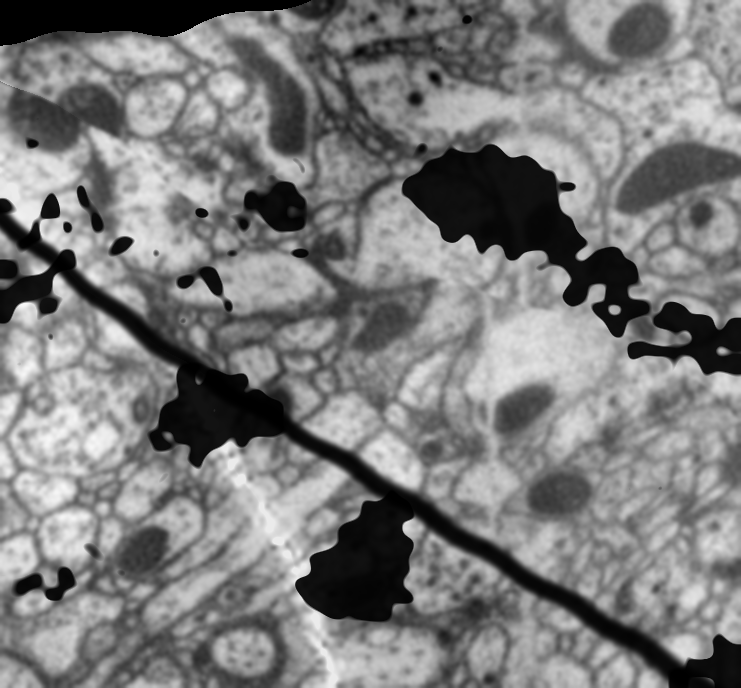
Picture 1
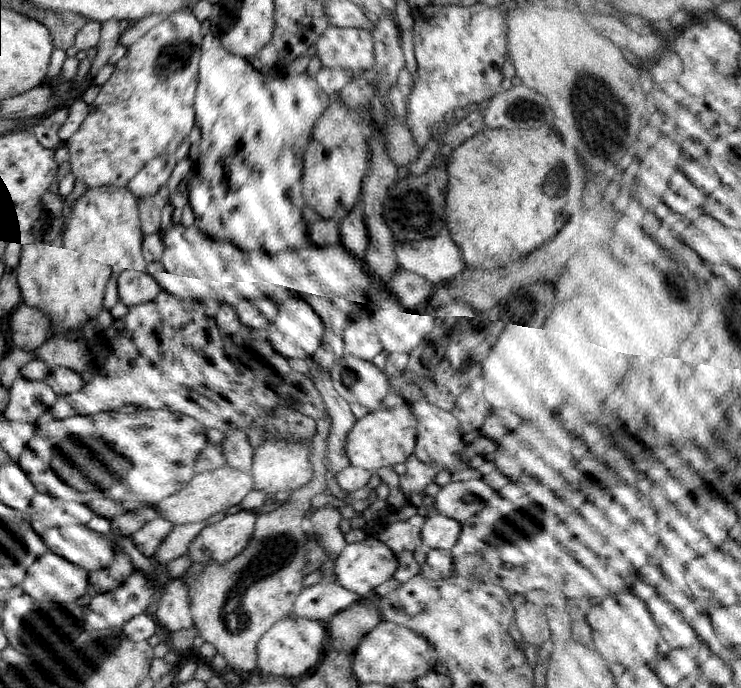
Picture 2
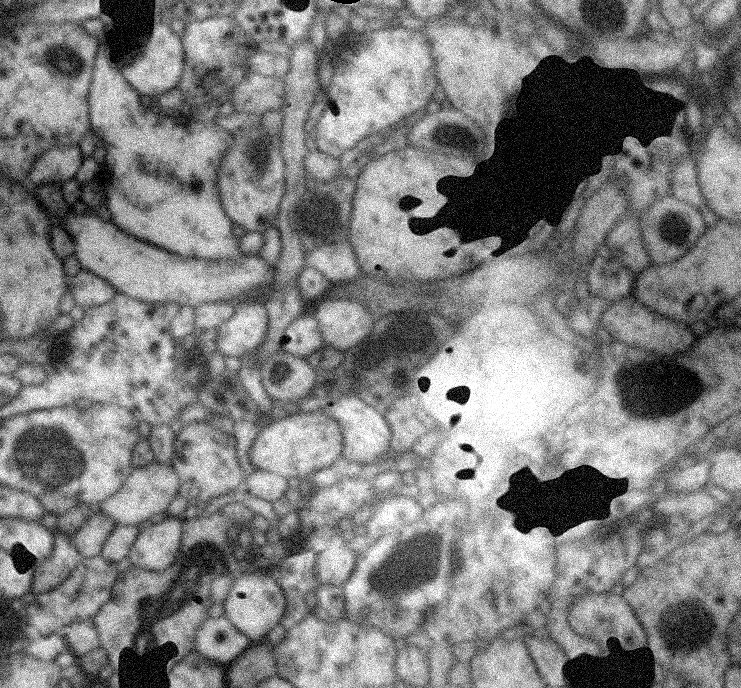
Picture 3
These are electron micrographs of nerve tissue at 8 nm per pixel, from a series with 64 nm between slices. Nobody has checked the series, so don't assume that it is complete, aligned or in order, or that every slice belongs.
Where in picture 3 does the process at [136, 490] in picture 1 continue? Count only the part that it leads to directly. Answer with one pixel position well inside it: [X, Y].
[149, 490]

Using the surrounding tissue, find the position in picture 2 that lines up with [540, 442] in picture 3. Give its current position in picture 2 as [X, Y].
[602, 408]

